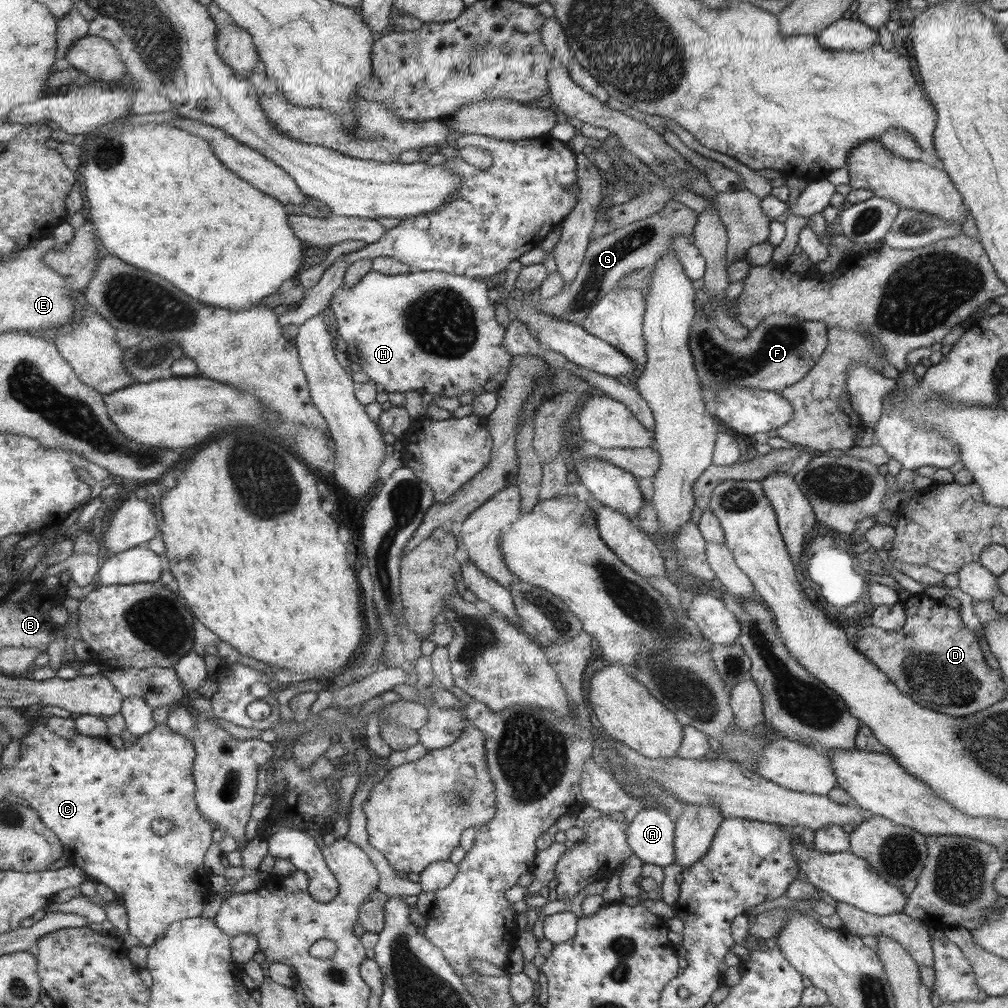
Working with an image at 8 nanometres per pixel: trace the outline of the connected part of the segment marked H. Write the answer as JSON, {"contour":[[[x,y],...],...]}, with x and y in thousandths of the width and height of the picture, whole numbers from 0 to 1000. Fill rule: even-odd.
{"contour":[[[423,269],[412,271],[401,271],[384,274],[375,270],[364,270],[358,278],[347,285],[336,283],[330,294],[327,296],[325,307],[329,313],[334,331],[343,339],[342,353],[347,359],[352,359],[358,367],[367,375],[370,380],[378,381],[382,389],[404,389],[414,387],[416,390],[437,391],[439,395],[455,393],[458,389],[467,389],[470,393],[478,389],[490,389],[497,385],[502,377],[506,365],[506,351],[498,344],[499,323],[493,321],[489,313],[489,304],[483,296],[483,286],[479,280],[473,280],[469,276],[462,276],[461,273],[442,272],[438,269]]]}

